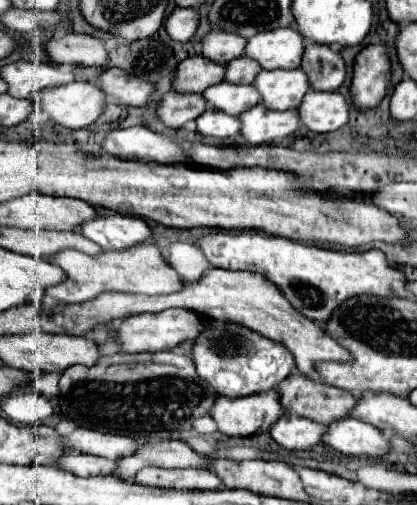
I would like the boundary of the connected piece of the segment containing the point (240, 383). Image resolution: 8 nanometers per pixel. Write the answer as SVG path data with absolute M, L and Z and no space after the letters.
M207 320L205 330L193 342L189 358L193 360L199 378L209 382L219 396L227 398L267 392L275 388L283 378L287 378L295 366L291 352L283 344L263 338L243 324L215 320Z

